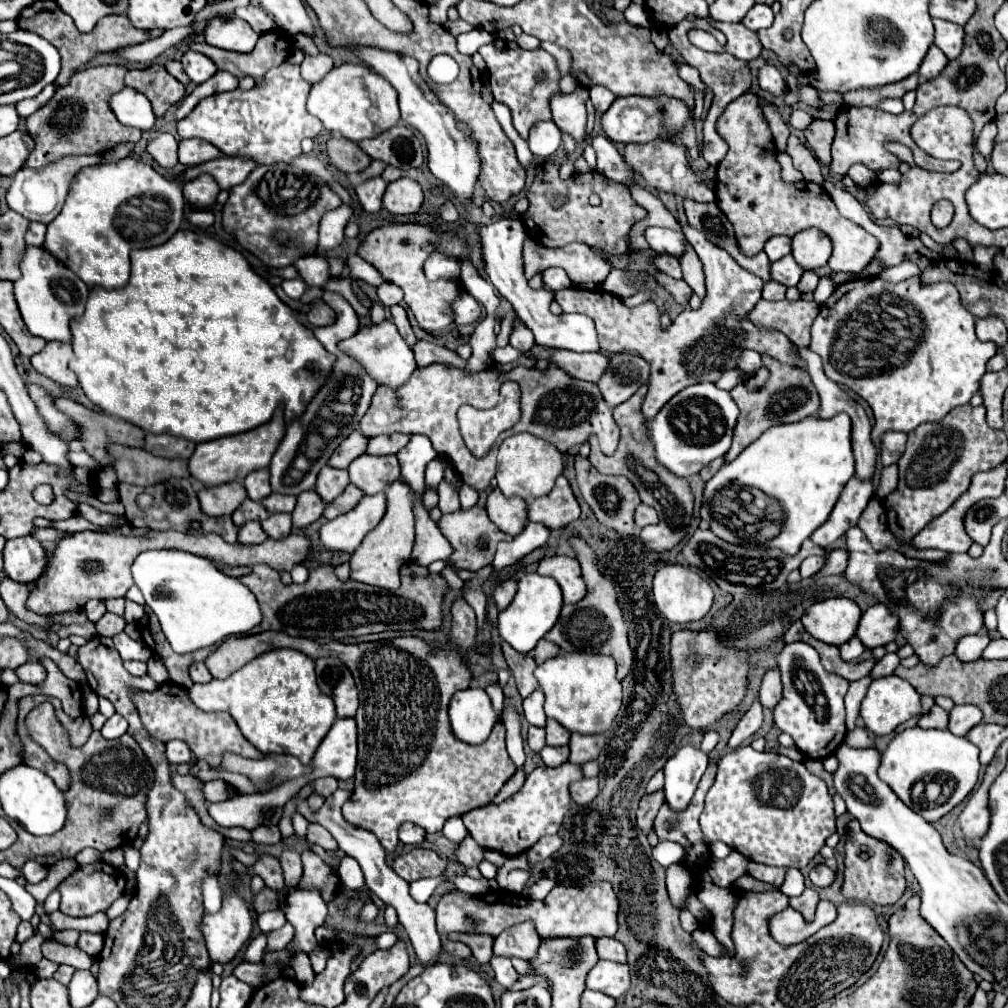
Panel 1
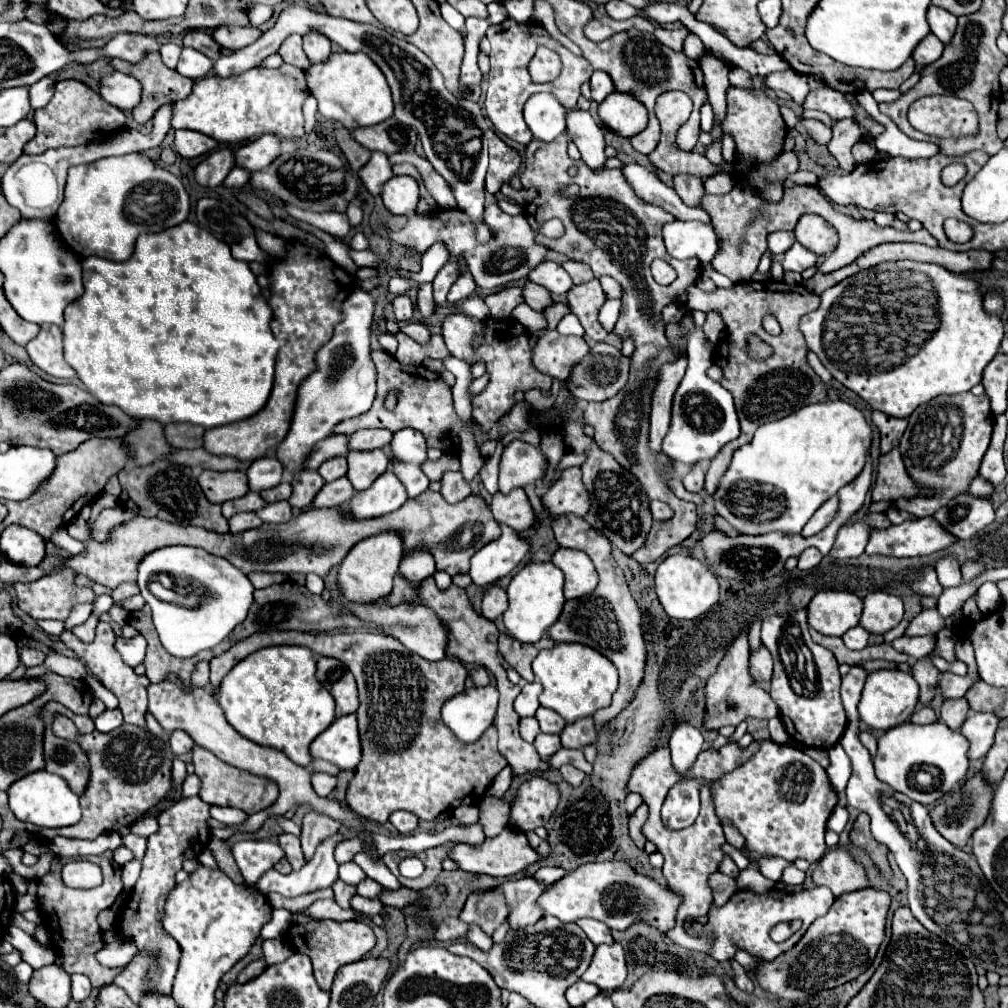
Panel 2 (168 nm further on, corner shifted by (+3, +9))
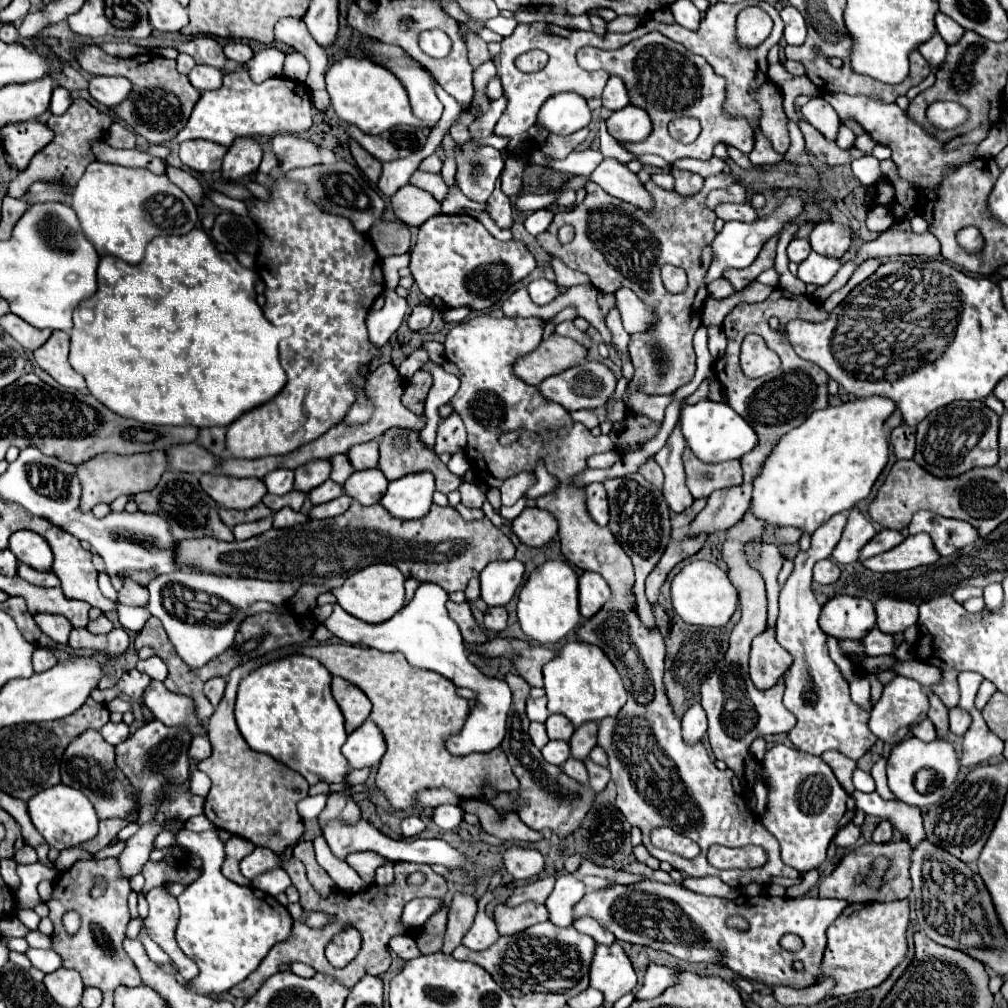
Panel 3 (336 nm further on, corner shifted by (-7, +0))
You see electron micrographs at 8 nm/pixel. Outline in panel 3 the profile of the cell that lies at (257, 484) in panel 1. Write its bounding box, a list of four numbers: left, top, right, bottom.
[263,469,293,495]

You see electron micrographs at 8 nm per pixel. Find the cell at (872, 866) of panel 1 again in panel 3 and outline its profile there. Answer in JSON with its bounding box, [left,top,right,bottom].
[873,821,893,843]

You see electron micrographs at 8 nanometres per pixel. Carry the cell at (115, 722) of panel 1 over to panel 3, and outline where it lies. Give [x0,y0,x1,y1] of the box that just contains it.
[101,723,129,745]

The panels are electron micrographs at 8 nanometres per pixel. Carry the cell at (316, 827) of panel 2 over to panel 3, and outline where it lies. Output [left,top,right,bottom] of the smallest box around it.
[319,785,361,823]

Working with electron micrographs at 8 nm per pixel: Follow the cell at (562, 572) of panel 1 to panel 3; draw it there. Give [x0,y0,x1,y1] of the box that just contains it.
[579,571,611,619]

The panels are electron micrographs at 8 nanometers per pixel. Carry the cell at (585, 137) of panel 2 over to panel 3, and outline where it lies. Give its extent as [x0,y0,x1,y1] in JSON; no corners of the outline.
[589,159,655,213]

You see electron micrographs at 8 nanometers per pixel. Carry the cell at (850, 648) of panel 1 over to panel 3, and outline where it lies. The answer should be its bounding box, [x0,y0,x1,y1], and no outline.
[863,627,895,657]

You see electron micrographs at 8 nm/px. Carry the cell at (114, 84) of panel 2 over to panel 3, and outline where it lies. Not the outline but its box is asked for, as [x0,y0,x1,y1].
[89,77,131,107]

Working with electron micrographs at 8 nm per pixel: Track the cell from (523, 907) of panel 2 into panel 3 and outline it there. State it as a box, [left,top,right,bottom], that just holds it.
[547,873,585,927]

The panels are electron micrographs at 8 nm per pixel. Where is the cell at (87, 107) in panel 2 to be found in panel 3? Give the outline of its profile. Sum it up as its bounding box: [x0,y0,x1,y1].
[7,99,113,197]

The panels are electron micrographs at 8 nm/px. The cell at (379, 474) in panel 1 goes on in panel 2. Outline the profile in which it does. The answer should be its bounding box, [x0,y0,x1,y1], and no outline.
[347,448,389,490]

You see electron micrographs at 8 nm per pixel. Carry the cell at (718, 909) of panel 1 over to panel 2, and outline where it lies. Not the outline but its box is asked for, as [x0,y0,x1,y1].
[729,958,755,994]

